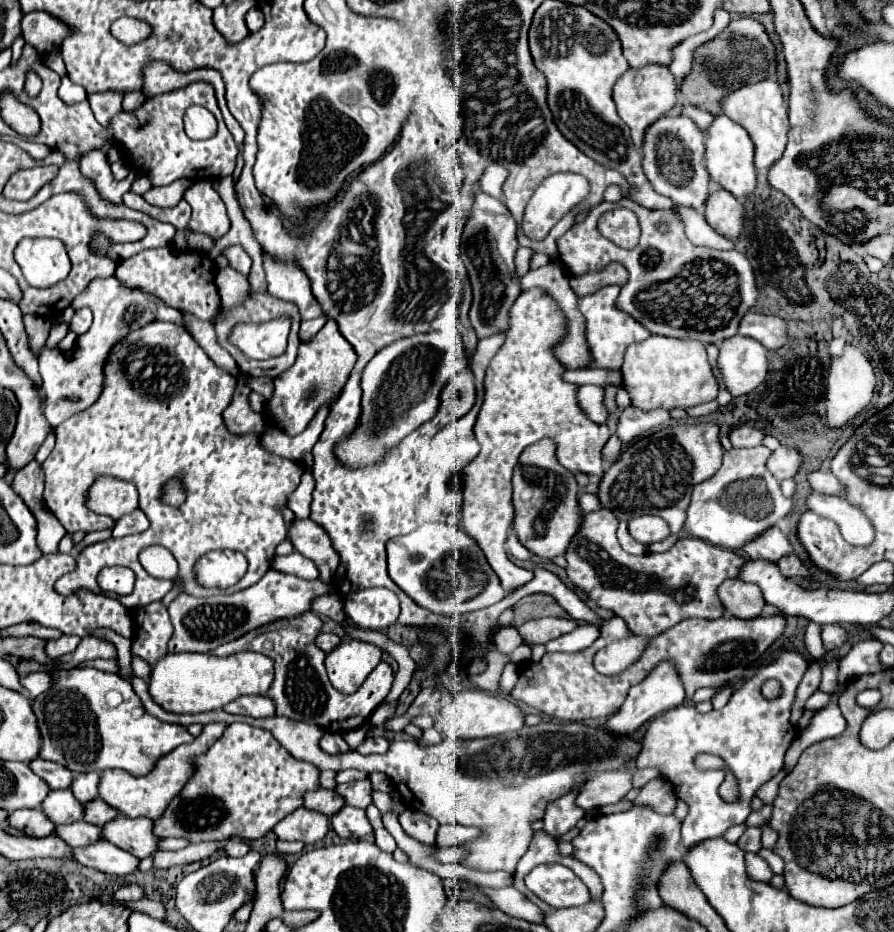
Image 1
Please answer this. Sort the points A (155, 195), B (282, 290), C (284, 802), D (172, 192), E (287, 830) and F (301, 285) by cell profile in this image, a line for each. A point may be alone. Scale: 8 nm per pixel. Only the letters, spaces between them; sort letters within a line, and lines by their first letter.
A D
B F
C
E

